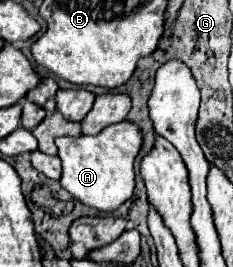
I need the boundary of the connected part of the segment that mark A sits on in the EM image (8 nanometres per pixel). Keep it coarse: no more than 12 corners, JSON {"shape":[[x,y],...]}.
{"shape":[[133,122],[57,138],[61,186],[113,212],[135,188]]}

